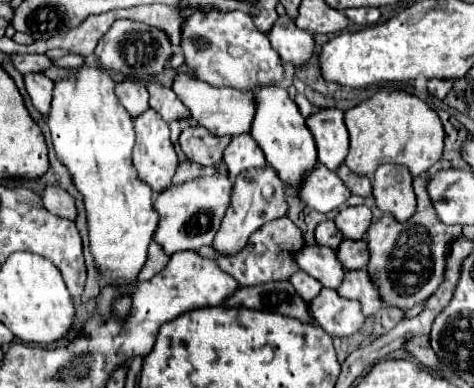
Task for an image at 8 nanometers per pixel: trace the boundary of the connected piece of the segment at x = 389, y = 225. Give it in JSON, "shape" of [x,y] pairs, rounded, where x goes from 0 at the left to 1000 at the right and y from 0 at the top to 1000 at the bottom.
{"shape":[[[880,454],[871,479],[880,505],[880,546],[859,572],[833,572],[825,552],[812,552],[804,567],[787,572],[770,603],[783,655],[774,680],[783,727],[791,727],[812,789],[833,789],[846,799],[863,799],[876,784],[901,773],[926,742],[935,727],[939,665],[951,624],[943,582],[926,572],[918,536],[909,531],[909,510],[901,510],[901,454]]]}

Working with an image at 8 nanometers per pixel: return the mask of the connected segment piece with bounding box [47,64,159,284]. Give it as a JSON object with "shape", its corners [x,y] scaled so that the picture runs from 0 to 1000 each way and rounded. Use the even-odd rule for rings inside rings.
{"shape":[[[175,165],[158,191],[137,191],[112,227],[112,263],[103,289],[103,330],[116,371],[120,407],[141,428],[154,454],[154,474],[175,500],[184,567],[188,567],[188,624],[192,655],[209,691],[213,722],[222,732],[276,732],[289,722],[297,686],[310,670],[310,634],[323,619],[331,588],[331,552],[323,541],[323,495],[310,469],[293,464],[289,438],[276,418],[276,381],[285,366],[285,340],[276,335],[276,299],[251,268],[243,247],[238,196],[213,175]]]}

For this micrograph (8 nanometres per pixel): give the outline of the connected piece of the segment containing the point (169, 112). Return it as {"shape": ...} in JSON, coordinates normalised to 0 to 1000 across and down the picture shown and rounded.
{"shape":[[[314,211],[310,216],[310,232],[314,232],[314,273],[323,284],[331,284],[348,314],[361,314],[361,309],[386,309],[395,304],[395,284],[382,263],[373,263],[369,253],[369,237],[335,211]]]}

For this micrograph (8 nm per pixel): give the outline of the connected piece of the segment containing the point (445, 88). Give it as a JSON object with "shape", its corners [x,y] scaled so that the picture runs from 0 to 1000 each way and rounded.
{"shape":[[[918,201],[918,206],[905,206],[905,211],[901,211],[901,232],[905,232],[909,247],[935,258],[935,253],[943,247],[943,237],[951,232],[951,211],[943,211],[943,206],[922,206],[922,201]]]}

